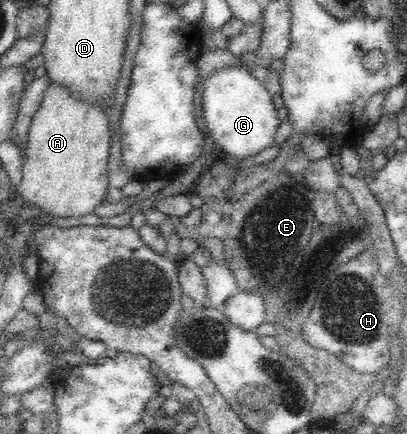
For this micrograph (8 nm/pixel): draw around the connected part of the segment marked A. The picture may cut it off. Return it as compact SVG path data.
M51 82L50 88L45 94L43 103L39 108L37 114L33 118L29 133L27 144L25 146L25 155L23 160L22 178L19 186L16 187L16 193L21 194L25 203L30 206L40 208L43 212L58 218L83 218L87 214L93 214L96 206L99 206L103 201L107 200L108 189L108 165L110 156L110 146L112 142L113 133L110 131L109 119L107 111L103 110L103 107L89 103L89 101L81 101L81 97L73 95L73 92L67 91L67 89L60 85L55 85Z

